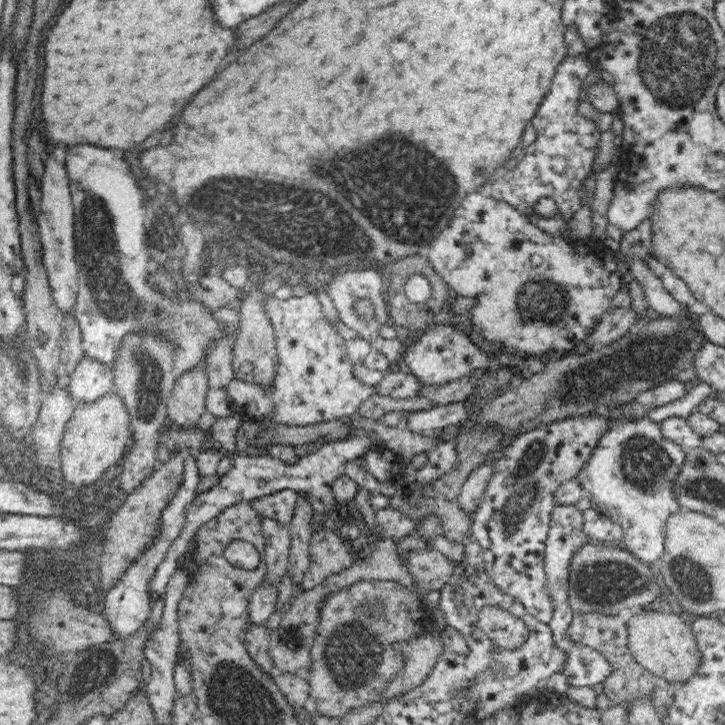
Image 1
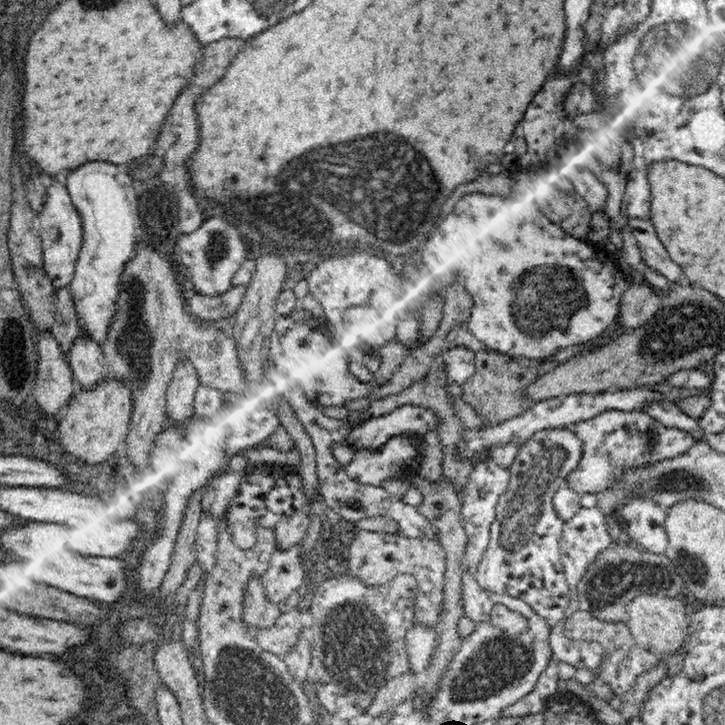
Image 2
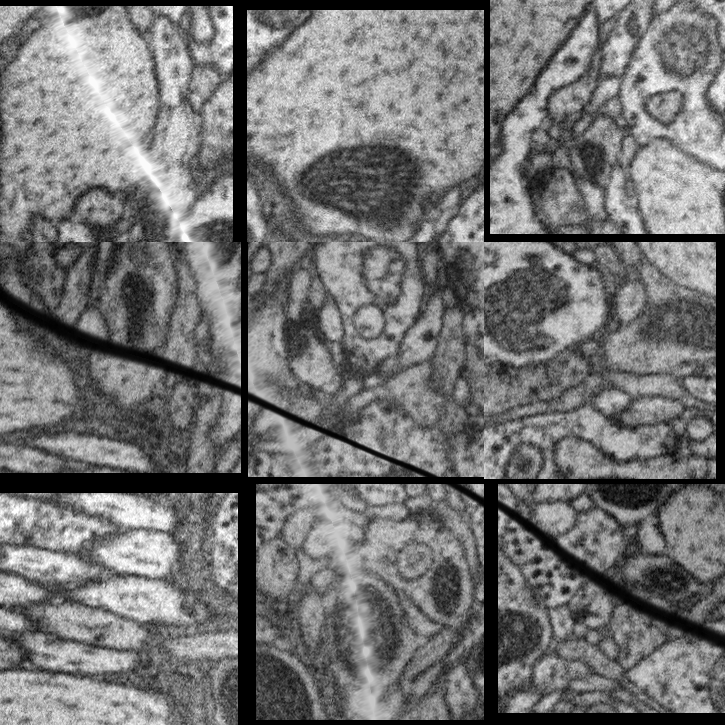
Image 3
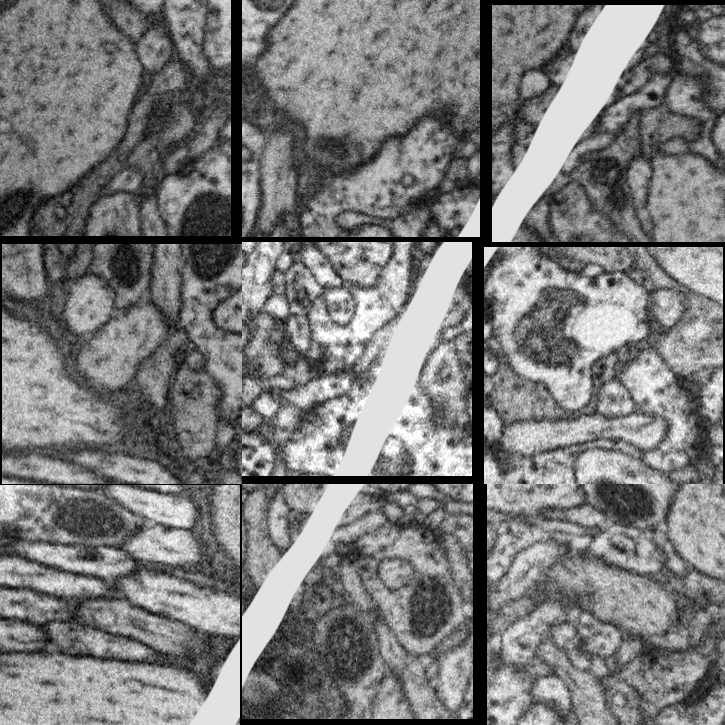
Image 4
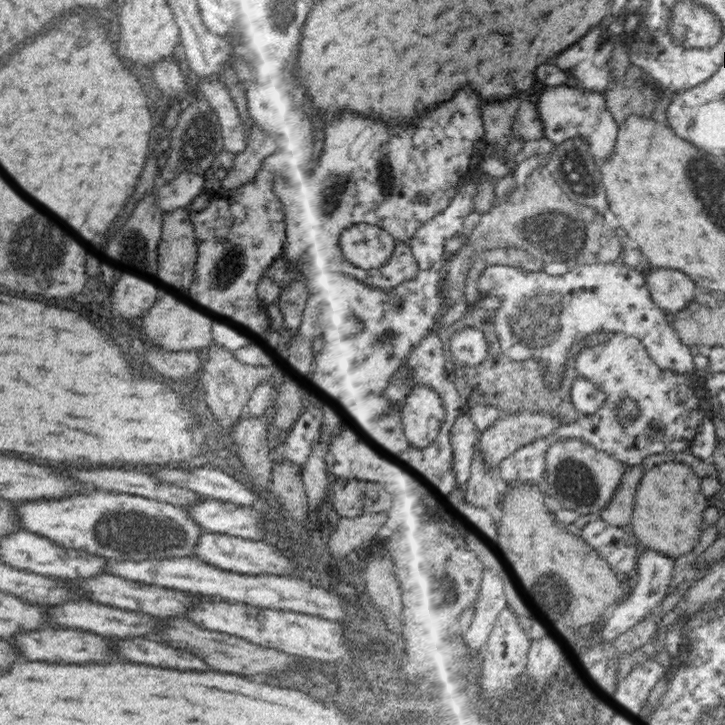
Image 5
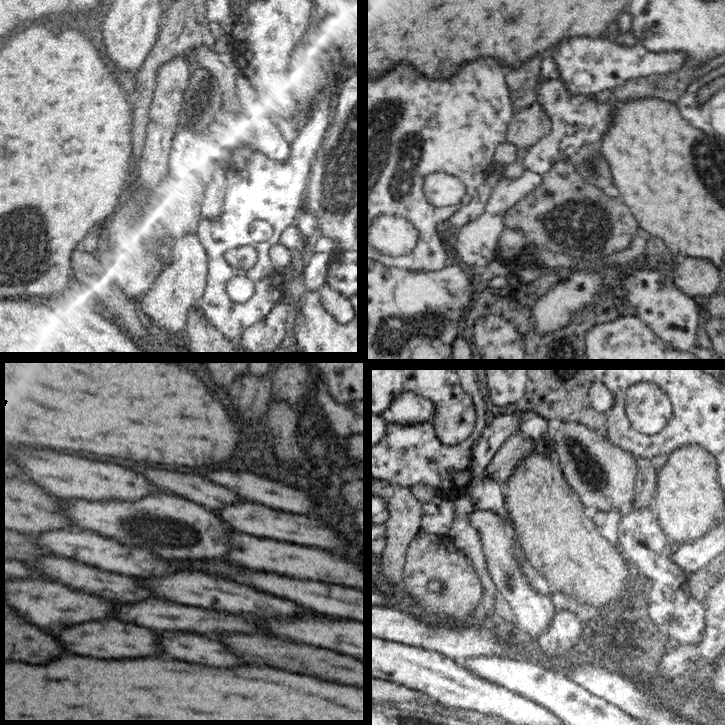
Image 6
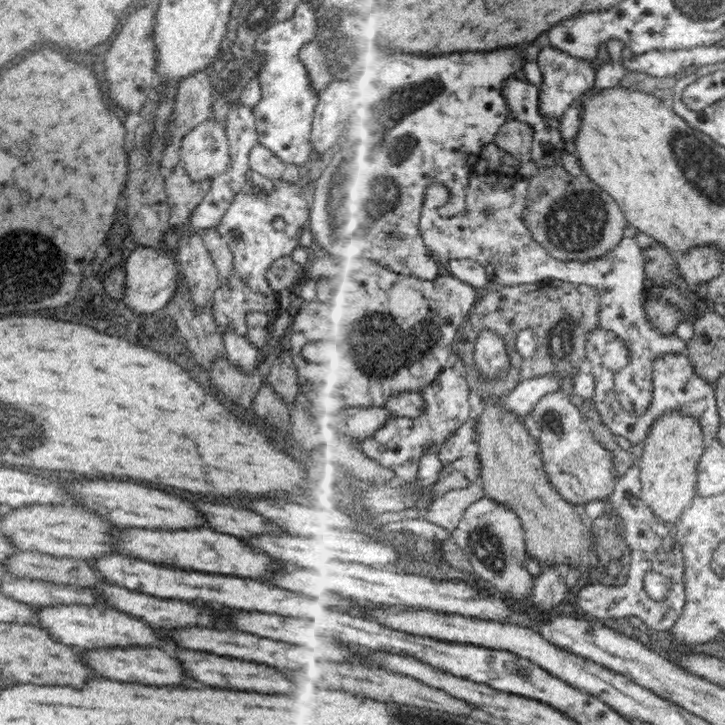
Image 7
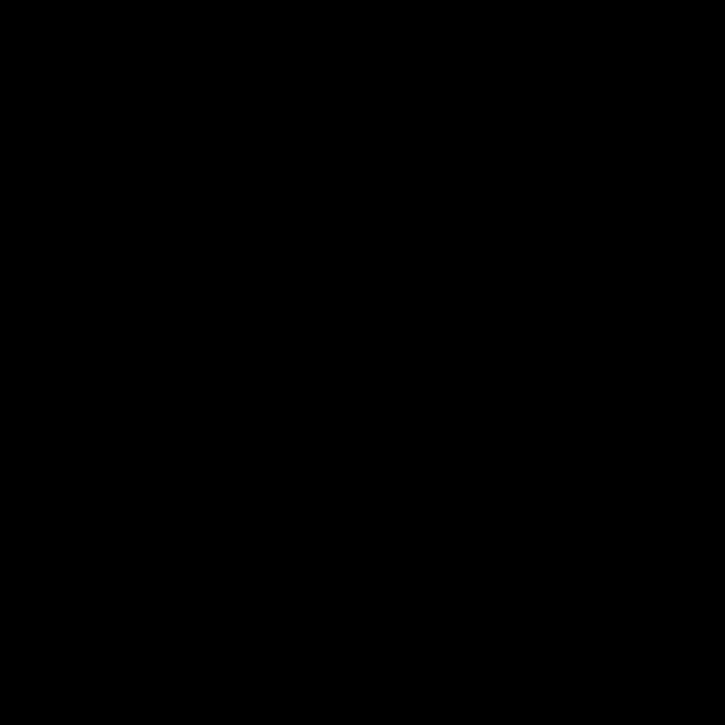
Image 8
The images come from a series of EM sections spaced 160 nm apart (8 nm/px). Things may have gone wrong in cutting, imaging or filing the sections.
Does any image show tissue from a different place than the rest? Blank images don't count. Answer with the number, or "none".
none

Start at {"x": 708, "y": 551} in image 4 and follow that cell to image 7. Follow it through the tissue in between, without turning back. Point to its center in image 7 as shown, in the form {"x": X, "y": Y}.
{"x": 668, "y": 470}

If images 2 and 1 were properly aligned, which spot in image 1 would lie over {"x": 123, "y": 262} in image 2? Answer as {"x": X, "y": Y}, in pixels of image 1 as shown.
{"x": 130, "y": 257}

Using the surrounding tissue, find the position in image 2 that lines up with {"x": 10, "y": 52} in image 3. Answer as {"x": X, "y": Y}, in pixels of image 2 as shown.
{"x": 13, "y": 40}

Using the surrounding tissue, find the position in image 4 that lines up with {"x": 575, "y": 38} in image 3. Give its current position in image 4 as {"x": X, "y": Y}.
{"x": 561, "y": 42}

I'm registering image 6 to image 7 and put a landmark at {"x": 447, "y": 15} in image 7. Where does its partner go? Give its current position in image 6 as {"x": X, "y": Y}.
{"x": 456, "y": 13}

